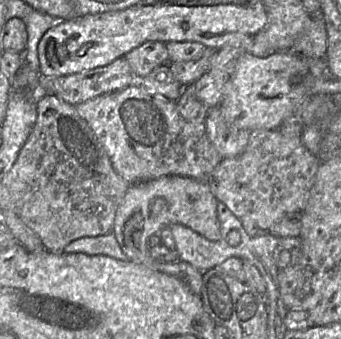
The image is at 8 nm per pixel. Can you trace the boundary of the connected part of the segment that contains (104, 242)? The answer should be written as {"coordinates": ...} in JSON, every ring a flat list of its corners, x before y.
{"coordinates":[[113,233,78,238,66,245,63,252,105,255,118,260,130,261,122,251]]}

